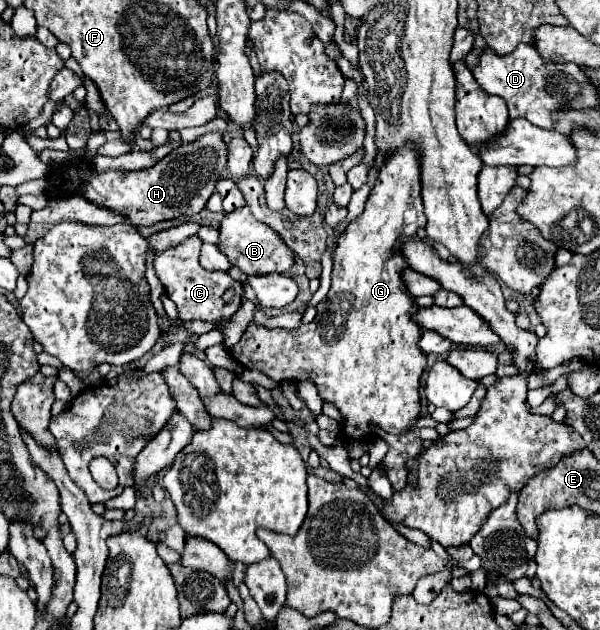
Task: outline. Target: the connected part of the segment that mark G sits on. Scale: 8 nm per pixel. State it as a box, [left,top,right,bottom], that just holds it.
[230,146,426,442]

